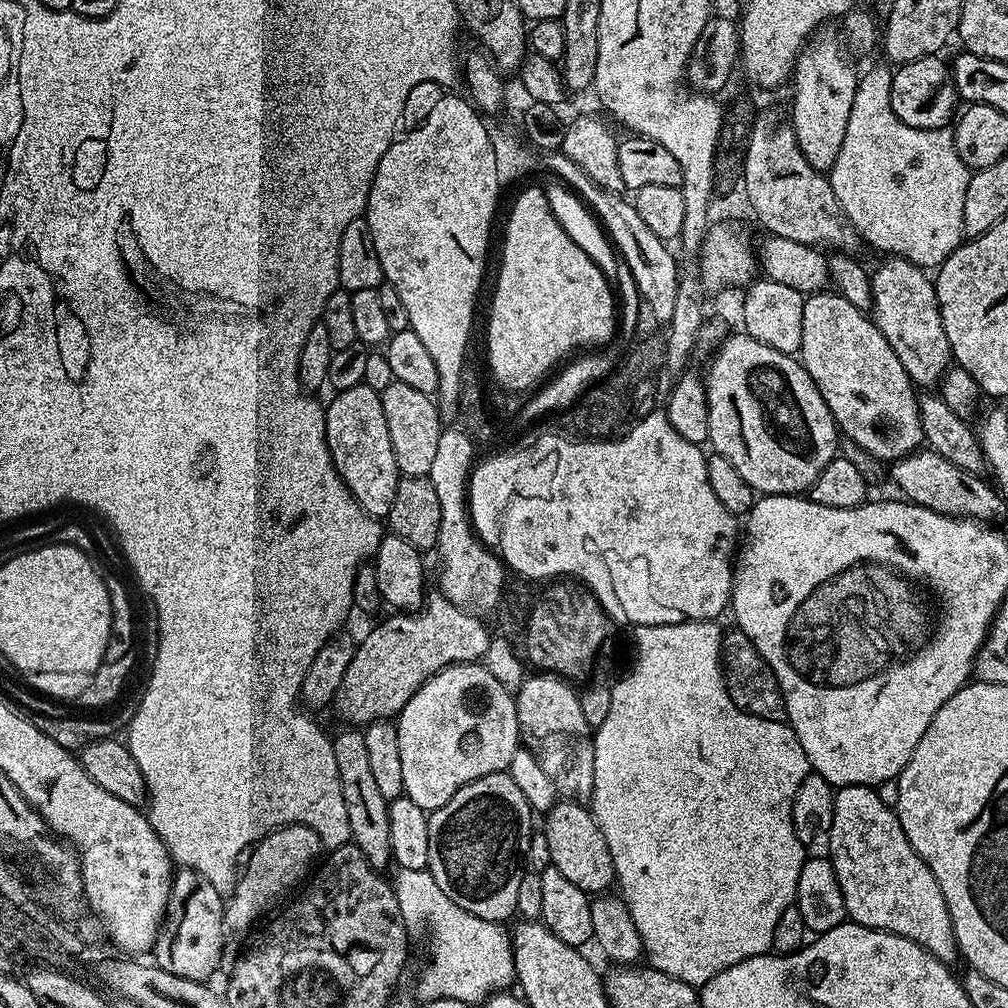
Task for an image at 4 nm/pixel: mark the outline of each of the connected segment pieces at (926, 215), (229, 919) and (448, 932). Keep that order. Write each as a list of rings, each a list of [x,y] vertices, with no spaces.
[[[884,64],[874,65],[856,81],[854,106],[850,106],[850,122],[846,122],[846,138],[842,138],[842,150],[838,150],[838,158],[830,169],[832,189],[845,218],[856,228],[857,237],[863,243],[865,240],[870,247],[884,252],[880,254],[900,256],[922,269],[936,270],[965,239],[962,206],[966,206],[970,169],[958,154],[951,127],[906,126],[906,122],[894,114],[890,102],[892,77],[889,65]]]
[[[288,824],[285,828],[269,832],[256,841],[251,851],[247,853],[248,861],[247,856],[243,861],[244,873],[241,874],[232,897],[230,895],[227,897],[224,906],[225,929],[229,933],[246,931],[287,888],[294,887],[300,879],[303,881],[309,875],[321,852],[322,845],[318,834],[314,834],[314,830],[310,830],[305,824]]]
[[[401,868],[395,874],[394,887],[400,907],[400,919],[403,920],[405,929],[415,933],[414,931],[420,932],[428,927],[428,932],[432,935],[432,957],[428,960],[428,969],[421,974],[420,981],[416,984],[416,992],[414,991],[417,1001],[457,1000],[466,1002],[469,1006],[480,1006],[492,993],[513,987],[516,967],[512,937],[503,923],[478,918],[470,914],[470,910],[462,910],[458,902],[450,902],[450,898],[446,898],[446,893],[438,887],[438,882],[434,882],[427,868]]]

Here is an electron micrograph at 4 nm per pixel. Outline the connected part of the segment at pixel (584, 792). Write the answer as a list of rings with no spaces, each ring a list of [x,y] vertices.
[[[532,674],[520,689],[515,689],[514,699],[516,701],[516,713],[518,714],[518,726],[520,727],[520,739],[523,747],[528,749],[530,754],[534,754],[534,758],[538,762],[538,766],[542,766],[542,770],[546,774],[550,774],[550,778],[555,782],[557,789],[565,797],[568,798],[588,798],[591,797],[592,787],[594,786],[594,746],[592,745],[592,738],[594,735],[593,729],[588,727],[586,717],[582,715],[582,706],[580,705],[580,698],[577,689],[572,689],[573,686],[567,679],[563,679],[558,675],[553,674]]]

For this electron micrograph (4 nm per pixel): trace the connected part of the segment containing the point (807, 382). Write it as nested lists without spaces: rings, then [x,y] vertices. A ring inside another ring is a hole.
[[[747,334],[732,335],[715,349],[716,357],[706,375],[704,393],[710,418],[708,444],[716,447],[713,448],[715,455],[725,456],[734,465],[734,470],[750,482],[752,491],[757,494],[794,496],[807,493],[818,474],[822,474],[822,470],[826,470],[828,463],[838,455],[836,419],[796,356],[782,354]]]

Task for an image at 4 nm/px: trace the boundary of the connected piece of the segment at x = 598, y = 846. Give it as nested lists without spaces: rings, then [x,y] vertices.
[[[568,798],[557,799],[556,805],[546,814],[548,820],[542,825],[542,831],[550,846],[551,867],[562,870],[565,878],[570,878],[574,886],[589,894],[604,894],[613,887],[616,879],[614,862],[610,858],[610,850],[606,846],[606,838],[602,838],[602,830],[597,826],[591,811],[580,802]]]

